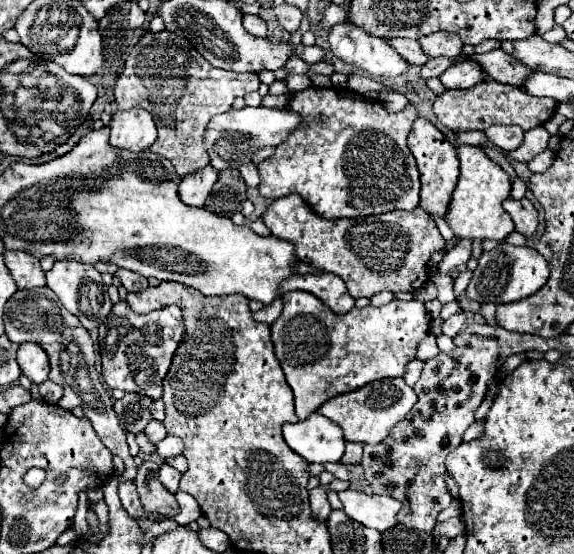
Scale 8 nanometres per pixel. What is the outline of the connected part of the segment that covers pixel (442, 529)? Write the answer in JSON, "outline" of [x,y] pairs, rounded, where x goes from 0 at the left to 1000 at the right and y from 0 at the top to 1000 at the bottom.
{"outline":[[[782,935],[775,942],[761,942],[754,953],[754,968],[765,971],[789,971],[800,964],[810,964],[810,946],[803,935]]]}

